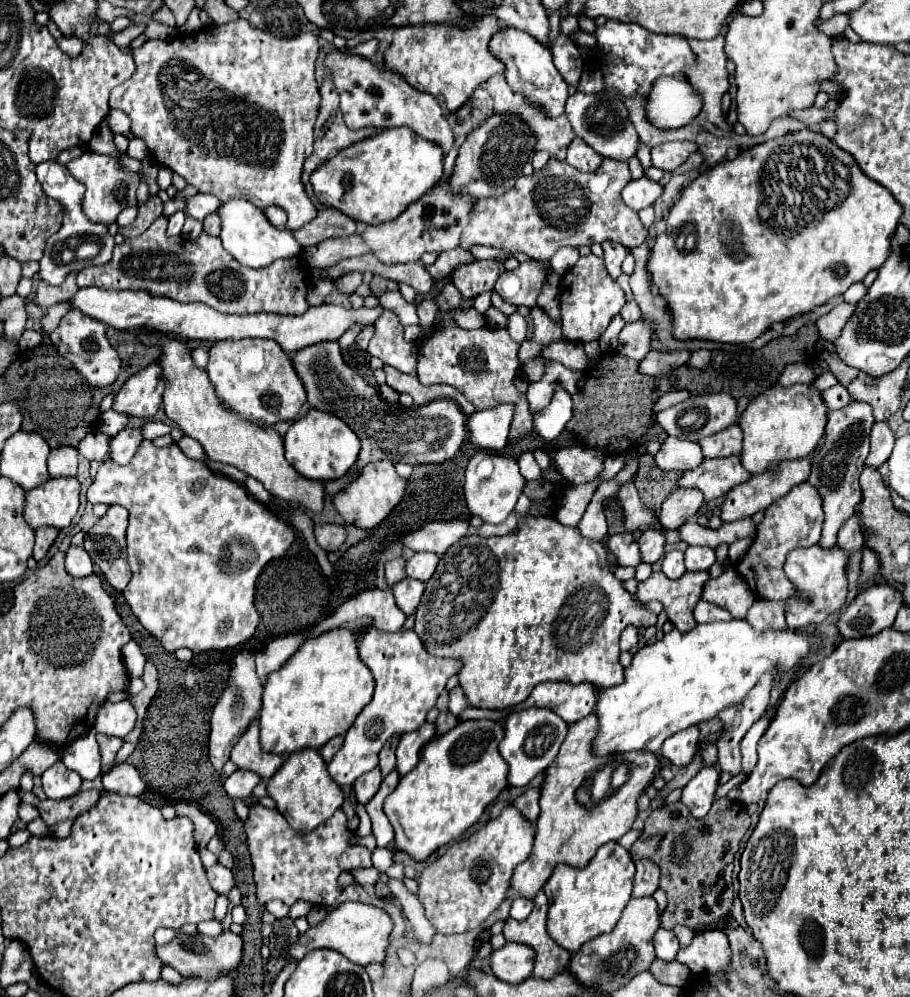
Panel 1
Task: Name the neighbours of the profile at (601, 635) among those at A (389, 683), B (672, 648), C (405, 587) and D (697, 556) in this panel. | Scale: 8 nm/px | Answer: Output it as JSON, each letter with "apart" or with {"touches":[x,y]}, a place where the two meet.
{"A":{"touches":[436,656]},"B":{"touches":[614,685]},"C":{"touches":[420,599]},"D":"apart"}

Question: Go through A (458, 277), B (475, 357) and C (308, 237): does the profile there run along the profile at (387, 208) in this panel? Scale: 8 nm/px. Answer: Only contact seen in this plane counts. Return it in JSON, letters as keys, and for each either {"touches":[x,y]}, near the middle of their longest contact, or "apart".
{"A":"apart","B":"apart","C":{"touches":[344,213]}}

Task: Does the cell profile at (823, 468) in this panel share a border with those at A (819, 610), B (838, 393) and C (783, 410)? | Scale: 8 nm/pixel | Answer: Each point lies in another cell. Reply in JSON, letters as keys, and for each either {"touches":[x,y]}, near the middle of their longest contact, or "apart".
{"A":{"touches":[825,549]},"B":{"touches":[840,407]},"C":{"touches":[823,434]}}

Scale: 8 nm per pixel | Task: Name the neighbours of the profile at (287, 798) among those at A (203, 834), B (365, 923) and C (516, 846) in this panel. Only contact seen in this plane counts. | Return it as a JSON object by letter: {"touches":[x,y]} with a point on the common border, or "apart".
{"A":"apart","B":"apart","C":"apart"}

